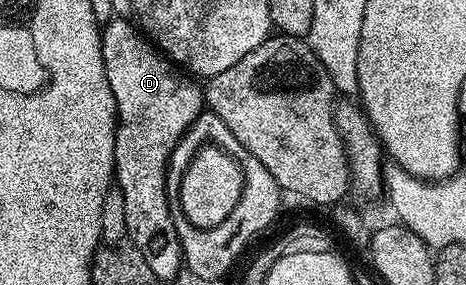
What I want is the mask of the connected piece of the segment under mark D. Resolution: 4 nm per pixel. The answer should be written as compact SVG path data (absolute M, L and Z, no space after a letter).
M113 18L100 28L104 74L108 74L108 86L112 86L116 113L114 180L124 194L130 230L148 268L156 268L157 256L162 267L174 268L184 259L174 216L170 212L172 197L166 193L166 170L171 150L204 111L204 92L130 23L129 19Z

